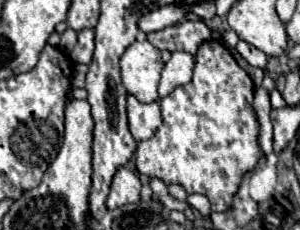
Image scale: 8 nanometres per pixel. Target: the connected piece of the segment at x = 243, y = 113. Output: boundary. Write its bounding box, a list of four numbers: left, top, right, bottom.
[137,40,263,212]

